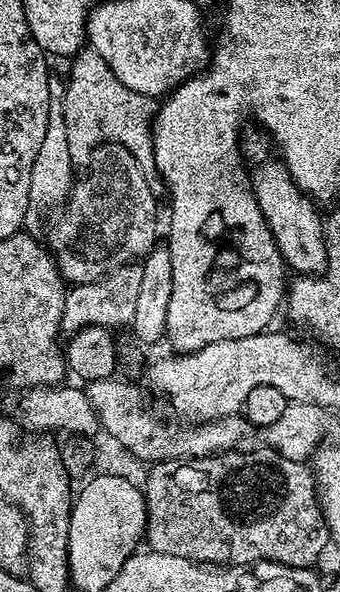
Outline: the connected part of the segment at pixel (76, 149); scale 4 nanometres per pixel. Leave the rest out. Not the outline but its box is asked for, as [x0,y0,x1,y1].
[63,50,157,166]

